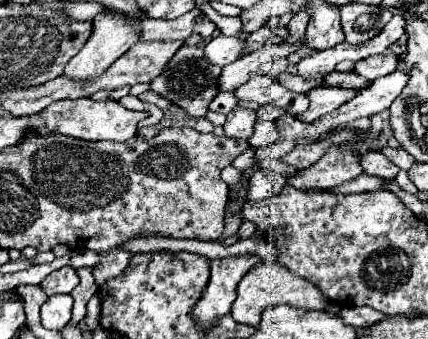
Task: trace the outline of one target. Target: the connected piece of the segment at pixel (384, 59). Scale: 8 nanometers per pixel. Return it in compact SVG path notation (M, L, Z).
M388 49L386 53L380 53L380 55L374 55L374 57L366 57L366 59L358 61L354 65L354 73L362 75L368 81L374 81L376 77L392 73L396 69L396 63L398 63L398 55Z

